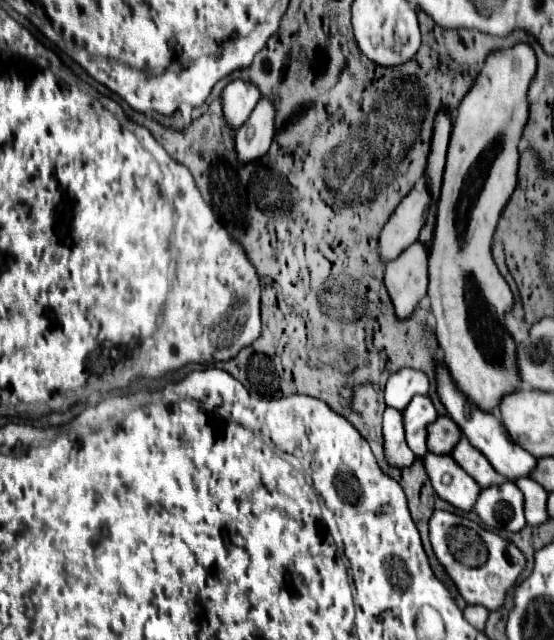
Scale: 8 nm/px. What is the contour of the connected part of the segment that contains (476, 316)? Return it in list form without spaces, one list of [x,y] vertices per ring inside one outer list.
[[[520,42],[512,48],[504,48],[504,50],[496,50],[492,54],[488,54],[486,62],[484,62],[484,68],[480,70],[472,90],[464,96],[464,100],[460,102],[458,110],[456,110],[456,118],[454,118],[454,130],[452,130],[452,136],[450,136],[450,146],[448,146],[448,156],[446,156],[446,166],[444,166],[444,180],[442,180],[442,192],[440,192],[440,200],[438,200],[438,214],[436,214],[436,228],[434,228],[434,238],[432,238],[432,246],[430,246],[430,264],[428,264],[428,298],[430,298],[430,306],[434,308],[434,318],[436,318],[436,340],[440,344],[440,348],[444,350],[444,362],[448,362],[448,370],[458,386],[458,390],[462,390],[462,394],[466,398],[470,398],[470,402],[474,402],[476,406],[480,406],[482,410],[488,410],[488,412],[494,412],[502,400],[504,394],[510,394],[514,390],[518,390],[518,384],[520,384],[520,378],[518,378],[518,368],[516,368],[516,344],[514,340],[508,336],[508,332],[504,330],[504,326],[500,324],[504,320],[504,314],[512,308],[512,292],[508,288],[508,284],[504,282],[504,278],[500,276],[496,264],[488,264],[490,262],[490,256],[492,256],[492,234],[496,230],[496,224],[500,220],[500,214],[502,210],[506,208],[514,188],[516,188],[516,180],[518,180],[518,158],[520,158],[520,152],[518,152],[518,142],[522,138],[522,130],[528,122],[528,86],[532,82],[536,74],[536,54],[532,50],[532,46]]]

